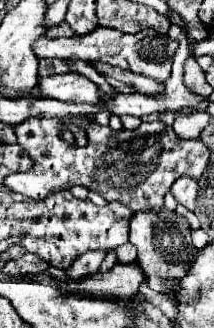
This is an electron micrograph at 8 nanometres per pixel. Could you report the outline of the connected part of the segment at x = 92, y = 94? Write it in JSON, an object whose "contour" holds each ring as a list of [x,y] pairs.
{"contour":[[[66,72],[66,74],[58,74],[58,76],[40,78],[38,82],[40,82],[40,90],[44,90],[44,98],[54,98],[54,100],[62,100],[62,102],[88,102],[88,104],[94,104],[100,98],[98,84],[94,84],[90,78],[86,78],[78,72]]]}

